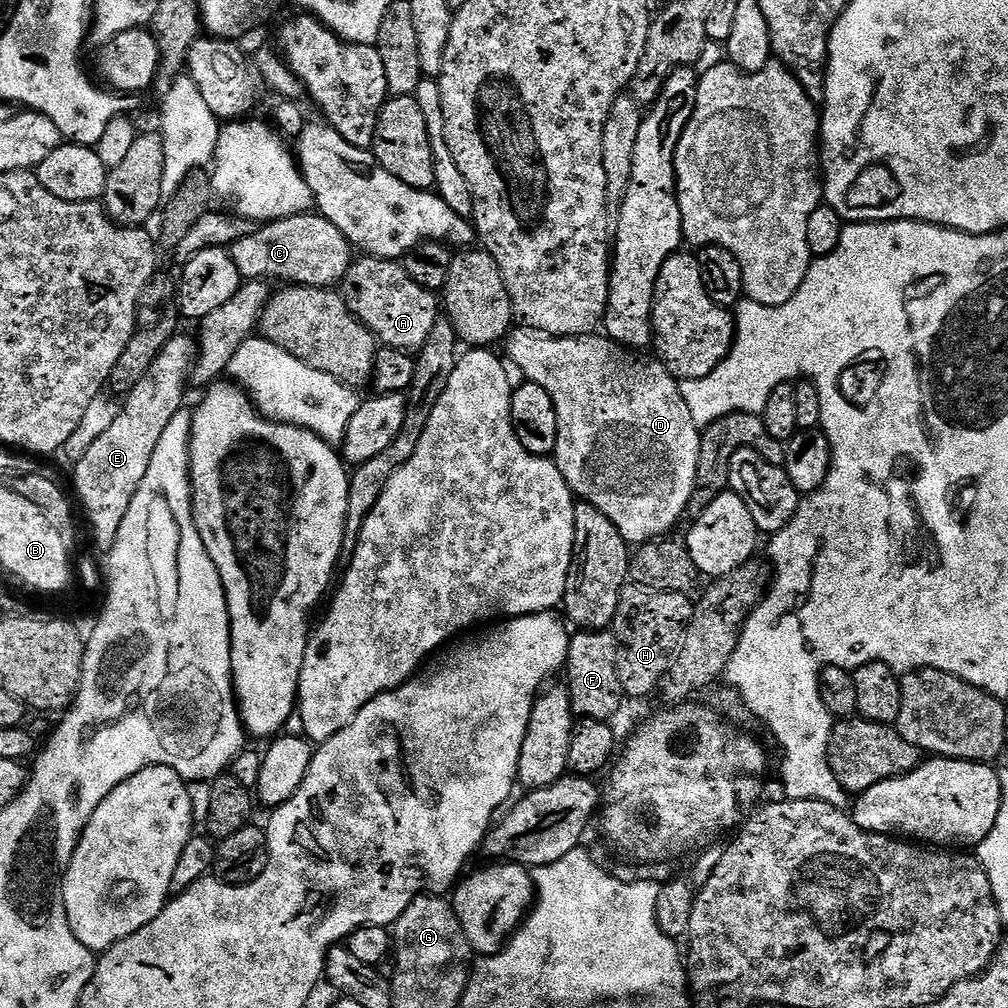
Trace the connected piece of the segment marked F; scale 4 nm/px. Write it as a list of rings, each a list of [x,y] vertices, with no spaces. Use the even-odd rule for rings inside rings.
[[[580,630],[569,639],[566,687],[572,699],[572,710],[577,717],[586,720],[613,719],[612,715],[626,700],[616,665],[616,635],[611,630],[590,632]]]

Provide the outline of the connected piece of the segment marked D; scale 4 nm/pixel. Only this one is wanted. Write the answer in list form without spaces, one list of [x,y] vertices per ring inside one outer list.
[[[527,326],[513,327],[506,337],[508,344],[507,359],[514,361],[515,365],[525,374],[527,383],[542,386],[546,394],[550,394],[550,402],[554,402],[554,414],[558,418],[558,438],[554,459],[564,481],[568,483],[573,497],[579,498],[590,506],[598,506],[614,526],[618,526],[618,534],[629,546],[647,544],[649,540],[664,538],[668,532],[688,512],[688,504],[696,493],[696,479],[698,478],[698,454],[700,453],[701,428],[696,425],[694,418],[690,418],[690,410],[686,406],[686,398],[682,398],[680,385],[675,376],[671,376],[666,366],[655,355],[645,354],[640,350],[624,348],[615,340],[608,339],[604,334],[590,336],[546,336],[537,332],[535,328]]]

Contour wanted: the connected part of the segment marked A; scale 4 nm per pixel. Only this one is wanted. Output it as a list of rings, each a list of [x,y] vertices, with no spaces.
[[[361,255],[353,259],[350,270],[338,285],[338,291],[352,315],[357,316],[385,348],[415,353],[430,338],[434,322],[442,316],[442,304],[437,293],[418,286],[418,282],[406,274],[400,260]]]

